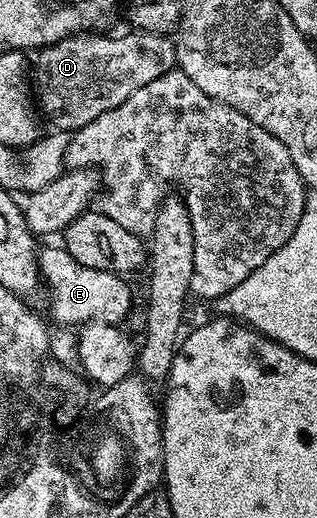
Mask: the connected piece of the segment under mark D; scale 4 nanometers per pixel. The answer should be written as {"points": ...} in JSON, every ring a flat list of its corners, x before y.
{"points":[[138,30,128,33,119,38,109,38,107,34,84,33,49,44,36,53,37,60,35,58,33,62,35,100,40,113,43,112,51,122,52,129,73,134,93,122,94,118,116,109,129,95,141,90,142,86,147,86,176,67,178,60,175,43,168,35]]}

